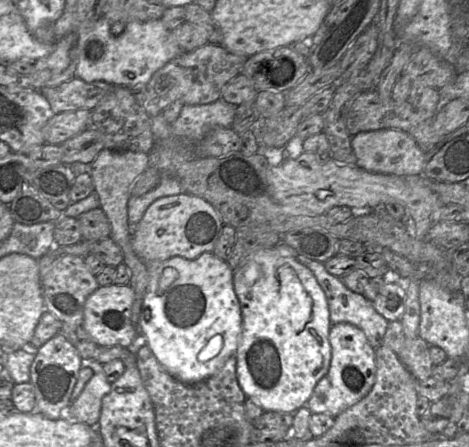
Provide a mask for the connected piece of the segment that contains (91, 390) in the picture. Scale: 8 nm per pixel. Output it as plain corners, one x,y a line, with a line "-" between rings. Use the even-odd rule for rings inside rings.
96,363
96,368
101,371
95,371
79,397
70,404
66,415
73,421
98,429
102,399
110,392
111,383
102,372
102,365

